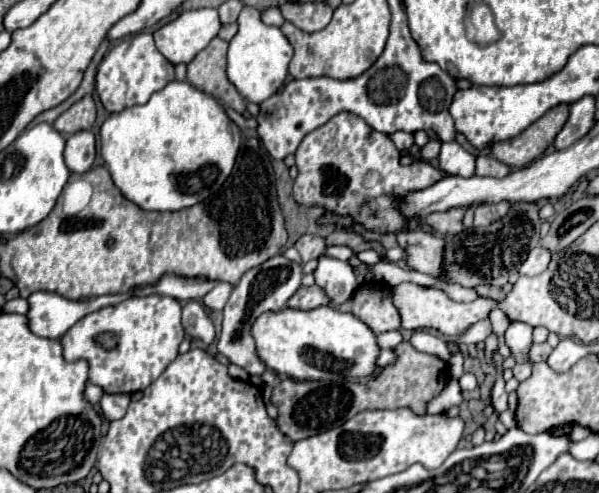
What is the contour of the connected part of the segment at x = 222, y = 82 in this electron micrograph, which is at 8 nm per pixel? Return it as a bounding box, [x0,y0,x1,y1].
[187,37,245,113]

